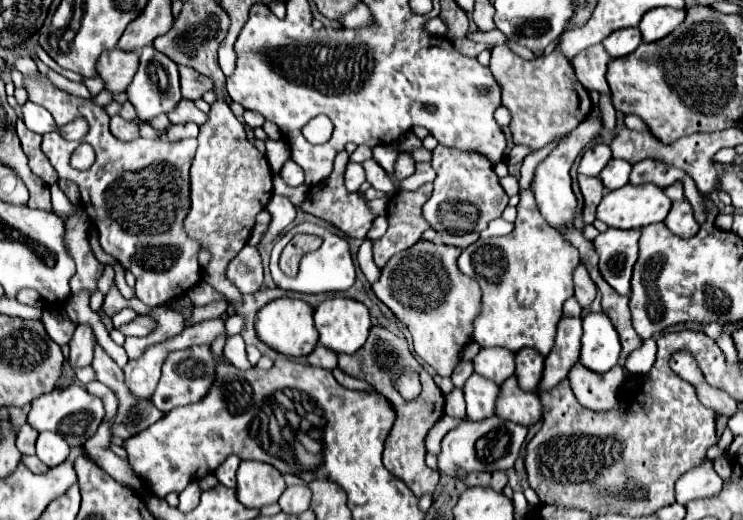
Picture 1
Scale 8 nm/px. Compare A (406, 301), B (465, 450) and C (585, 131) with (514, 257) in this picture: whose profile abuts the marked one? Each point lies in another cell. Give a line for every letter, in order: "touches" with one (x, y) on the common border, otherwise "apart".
A: touches (479, 287)
B: apart
C: touches (541, 212)

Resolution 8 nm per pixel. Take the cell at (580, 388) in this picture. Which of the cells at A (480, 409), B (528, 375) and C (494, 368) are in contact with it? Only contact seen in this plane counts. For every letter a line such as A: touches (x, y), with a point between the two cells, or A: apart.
A: apart
B: apart
C: apart

